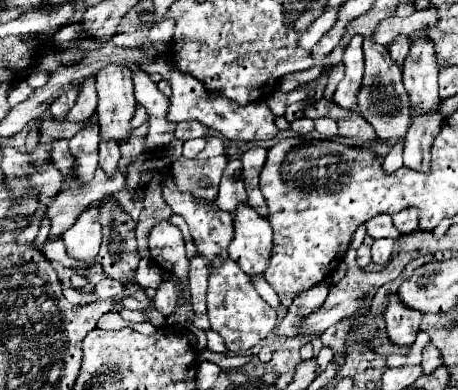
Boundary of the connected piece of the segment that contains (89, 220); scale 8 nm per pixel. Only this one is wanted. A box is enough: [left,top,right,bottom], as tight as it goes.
[63,207,101,259]

